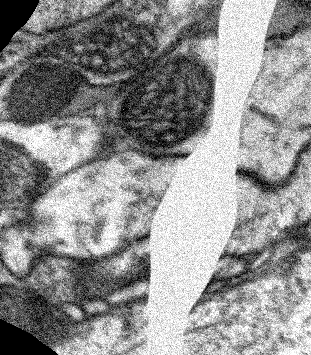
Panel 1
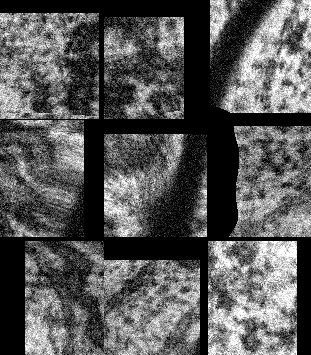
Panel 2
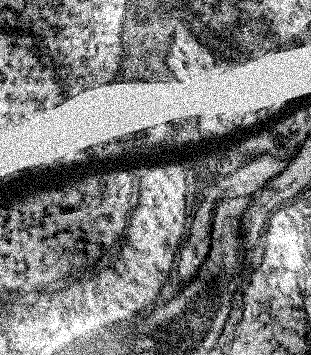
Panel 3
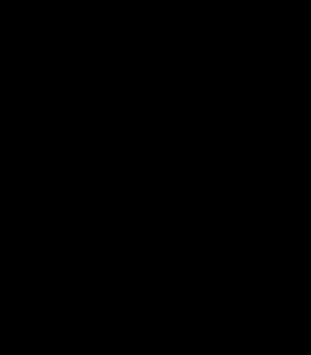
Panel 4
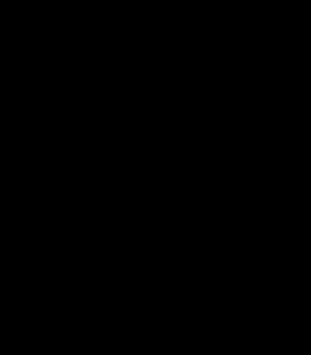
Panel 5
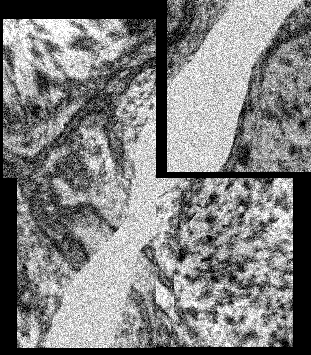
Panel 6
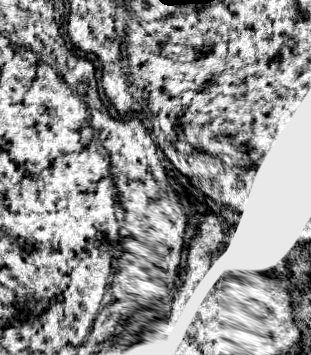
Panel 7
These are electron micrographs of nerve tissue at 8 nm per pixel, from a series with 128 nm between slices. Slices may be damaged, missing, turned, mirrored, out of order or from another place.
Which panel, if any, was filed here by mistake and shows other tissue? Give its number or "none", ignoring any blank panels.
1

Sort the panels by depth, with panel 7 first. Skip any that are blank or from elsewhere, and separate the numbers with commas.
7, 6, 3, 2

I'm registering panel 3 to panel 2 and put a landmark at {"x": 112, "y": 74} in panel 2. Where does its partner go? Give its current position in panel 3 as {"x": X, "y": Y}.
{"x": 121, "y": 63}

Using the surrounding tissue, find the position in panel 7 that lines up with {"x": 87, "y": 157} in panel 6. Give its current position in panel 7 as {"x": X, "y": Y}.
{"x": 212, "y": 217}

